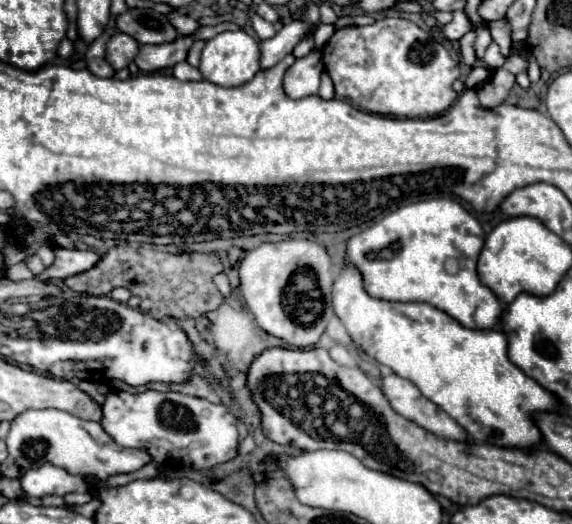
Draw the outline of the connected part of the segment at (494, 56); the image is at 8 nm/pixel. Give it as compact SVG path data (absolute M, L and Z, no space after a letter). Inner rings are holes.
M490 43L490 45L488 45L488 51L486 51L486 55L484 55L484 61L486 61L486 65L492 67L492 69L502 67L504 57L500 55L500 49L498 49L496 43Z

